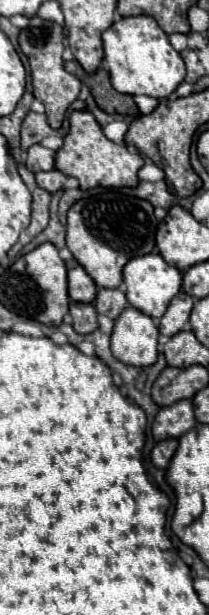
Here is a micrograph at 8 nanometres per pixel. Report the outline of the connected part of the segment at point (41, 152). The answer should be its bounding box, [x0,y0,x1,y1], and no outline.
[25,144,55,172]

